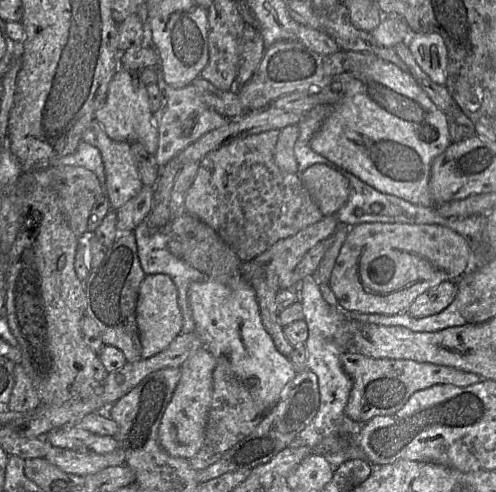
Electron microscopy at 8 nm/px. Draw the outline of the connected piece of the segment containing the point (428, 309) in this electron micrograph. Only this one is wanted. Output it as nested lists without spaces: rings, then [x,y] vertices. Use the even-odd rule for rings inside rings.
[[[443,281],[419,295],[406,312],[416,318],[437,314],[453,302],[456,295],[457,281]]]

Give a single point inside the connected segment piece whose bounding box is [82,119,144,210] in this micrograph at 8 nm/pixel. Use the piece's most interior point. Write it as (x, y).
(123, 183)

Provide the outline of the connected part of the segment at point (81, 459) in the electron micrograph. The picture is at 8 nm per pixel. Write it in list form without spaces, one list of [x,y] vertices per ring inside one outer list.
[[[52,446],[45,459],[66,473],[88,475],[107,467],[125,464],[125,452],[118,448],[110,453],[96,454],[87,450],[69,450]]]

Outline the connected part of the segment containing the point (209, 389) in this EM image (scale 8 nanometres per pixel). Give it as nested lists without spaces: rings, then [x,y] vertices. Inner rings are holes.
[[[200,348],[181,367],[181,376],[159,427],[159,442],[171,456],[193,458],[202,448],[213,396],[213,371],[217,361],[205,348]]]

